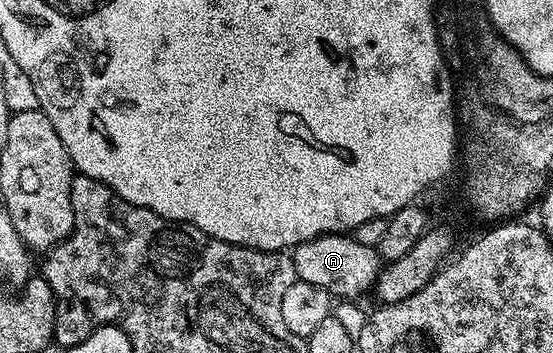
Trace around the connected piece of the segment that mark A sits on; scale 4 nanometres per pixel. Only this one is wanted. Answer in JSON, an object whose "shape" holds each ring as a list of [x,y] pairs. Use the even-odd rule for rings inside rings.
{"shape":[[[350,234],[317,236],[299,244],[293,249],[292,255],[299,280],[312,282],[312,286],[320,286],[320,290],[330,293],[331,297],[342,302],[354,302],[357,296],[369,293],[377,284],[378,273],[384,267],[377,248],[364,246],[364,242],[356,242]]]}

